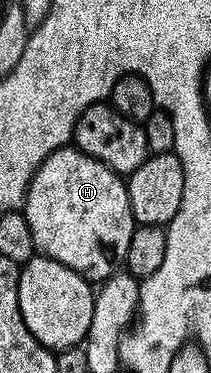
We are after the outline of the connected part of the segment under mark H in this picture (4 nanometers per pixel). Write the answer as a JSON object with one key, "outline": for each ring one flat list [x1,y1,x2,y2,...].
{"outline":[[68,144,61,150,55,150,43,161,41,168,37,168,21,212,29,224,29,232,33,232,36,251,44,258,65,264,88,280,106,280,126,263,129,240,137,225,129,204,127,183,105,164,76,150,74,145]]}

